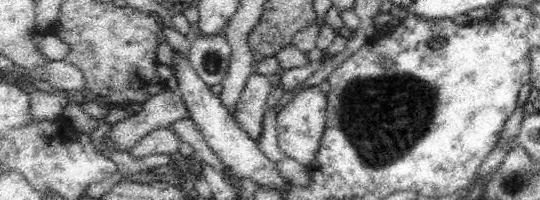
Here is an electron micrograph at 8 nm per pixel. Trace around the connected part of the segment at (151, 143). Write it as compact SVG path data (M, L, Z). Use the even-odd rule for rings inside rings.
M161 127L146 134L139 142L128 150L131 153L131 159L144 159L151 155L171 155L179 150L179 138L169 127Z

